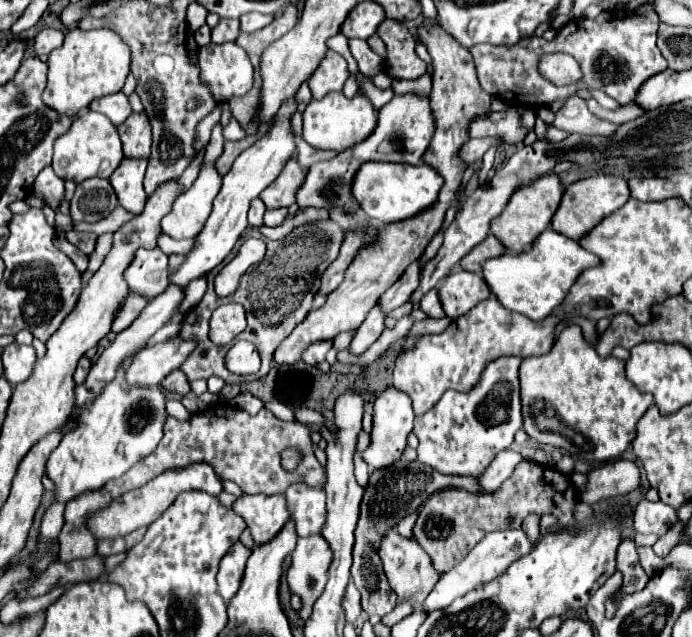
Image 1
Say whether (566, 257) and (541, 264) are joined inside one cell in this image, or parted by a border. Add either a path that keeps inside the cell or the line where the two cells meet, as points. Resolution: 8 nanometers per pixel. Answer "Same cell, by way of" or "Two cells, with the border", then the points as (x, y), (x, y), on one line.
Same cell, by way of (557, 264)

